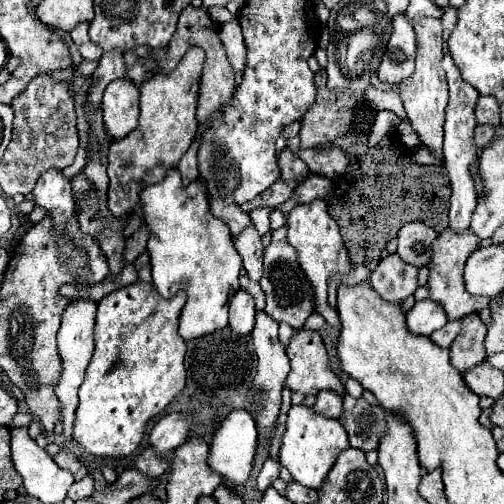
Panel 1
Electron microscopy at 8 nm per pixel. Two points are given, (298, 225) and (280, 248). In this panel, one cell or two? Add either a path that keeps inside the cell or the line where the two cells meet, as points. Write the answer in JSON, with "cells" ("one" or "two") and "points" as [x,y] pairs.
{"cells":"two","points":[[286,225],[288,228],[287,240],[293,246],[294,251],[296,251],[298,267],[301,267],[305,273],[312,293]]}

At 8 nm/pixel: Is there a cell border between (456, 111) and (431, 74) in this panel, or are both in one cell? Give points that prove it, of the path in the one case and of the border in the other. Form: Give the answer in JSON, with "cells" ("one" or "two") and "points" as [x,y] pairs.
{"cells":"two","points":[[444,54],[442,65],[446,72],[449,89],[449,101],[444,123],[444,146],[442,149],[444,160]]}

